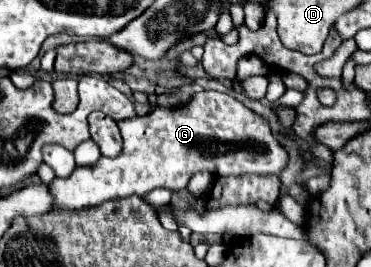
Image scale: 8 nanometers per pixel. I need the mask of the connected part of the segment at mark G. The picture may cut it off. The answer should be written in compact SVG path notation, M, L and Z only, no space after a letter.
M202 91L196 93L188 103L180 107L154 107L154 111L146 115L136 115L126 121L118 121L124 149L116 159L102 157L94 167L76 167L74 173L66 179L52 181L54 193L54 209L82 209L94 207L104 201L116 197L138 195L144 197L156 187L166 187L170 191L186 189L190 177L198 171L208 171L212 175L280 175L288 165L288 151L272 133L268 121L256 111L242 105L238 99L218 93L218 91Z

